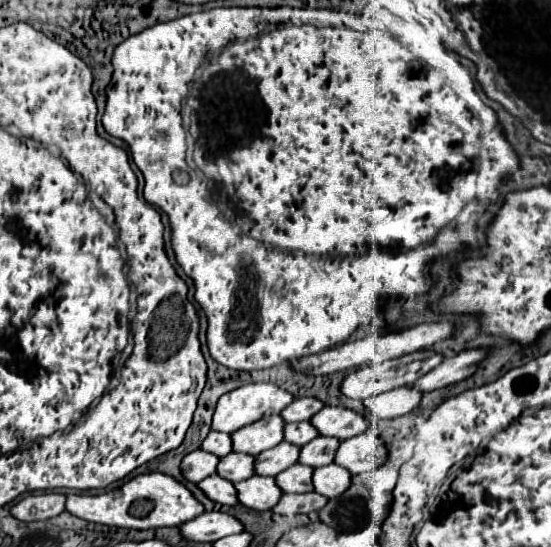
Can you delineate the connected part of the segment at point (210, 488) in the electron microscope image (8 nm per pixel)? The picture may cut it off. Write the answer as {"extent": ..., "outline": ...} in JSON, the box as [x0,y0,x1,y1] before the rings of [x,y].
{"extent":[197,475,237,505],"outline":[[[209,475],[197,485],[211,501],[221,503],[221,505],[237,505],[237,491],[231,481],[225,481],[219,475]]]}

